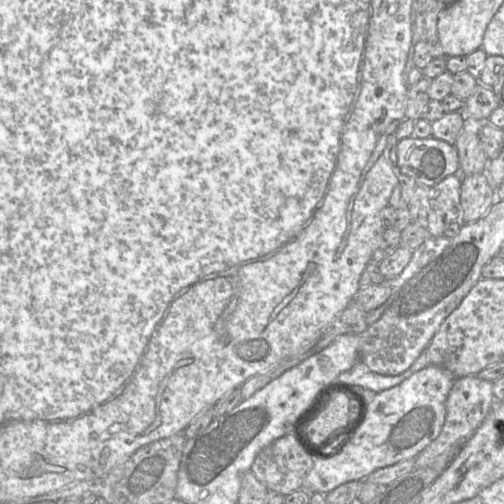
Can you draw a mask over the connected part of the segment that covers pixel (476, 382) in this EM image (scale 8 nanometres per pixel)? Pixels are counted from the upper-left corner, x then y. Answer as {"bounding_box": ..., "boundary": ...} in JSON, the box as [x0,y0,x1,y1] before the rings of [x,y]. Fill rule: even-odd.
{"bounding_box":[415,375,493,472],"boundary":[[[467,375],[455,378],[453,386],[446,400],[446,418],[439,435],[421,450],[415,457],[416,468],[428,467],[442,472],[459,452],[466,440],[482,424],[490,410],[493,408],[493,383],[483,380],[476,375]]]}

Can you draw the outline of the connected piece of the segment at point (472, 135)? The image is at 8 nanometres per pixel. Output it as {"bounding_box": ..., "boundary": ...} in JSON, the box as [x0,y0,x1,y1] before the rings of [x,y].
{"bounding_box":[454,118,488,176],"boundary":[[[466,118],[454,146],[458,152],[460,174],[464,176],[477,174],[485,168],[488,157],[482,149],[479,132],[488,119]]]}

